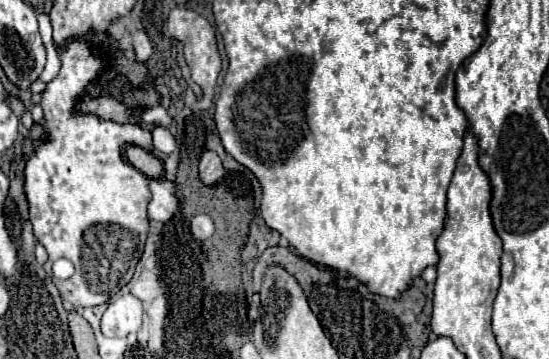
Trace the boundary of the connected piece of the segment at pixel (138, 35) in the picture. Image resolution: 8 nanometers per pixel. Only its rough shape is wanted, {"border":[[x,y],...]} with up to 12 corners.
{"border":[[135,31],[135,61],[143,63],[153,51],[145,31]]}

